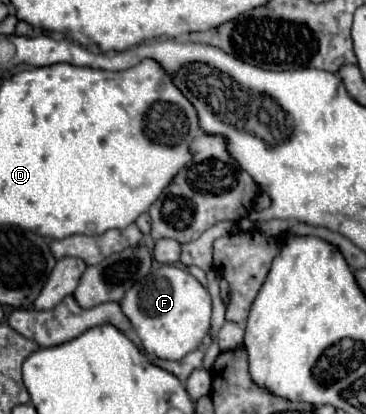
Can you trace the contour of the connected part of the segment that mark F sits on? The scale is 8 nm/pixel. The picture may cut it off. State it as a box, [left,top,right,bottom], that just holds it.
[121,265,211,361]

